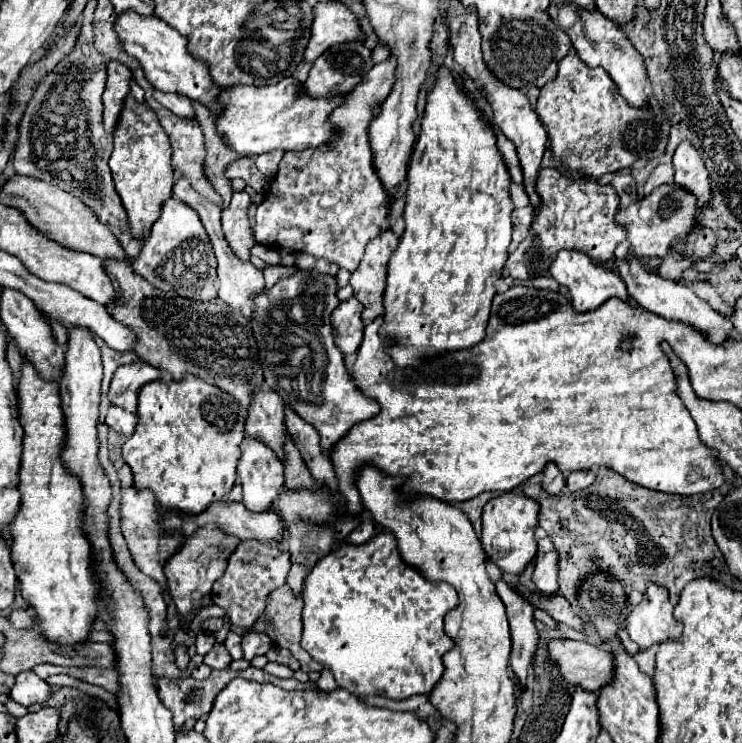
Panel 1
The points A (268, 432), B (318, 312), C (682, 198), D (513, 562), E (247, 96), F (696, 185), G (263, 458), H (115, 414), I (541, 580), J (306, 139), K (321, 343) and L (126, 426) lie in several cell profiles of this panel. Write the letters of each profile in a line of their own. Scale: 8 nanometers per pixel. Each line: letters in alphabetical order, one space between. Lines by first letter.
A
B K
C
D
E J
F
G
H L
I

